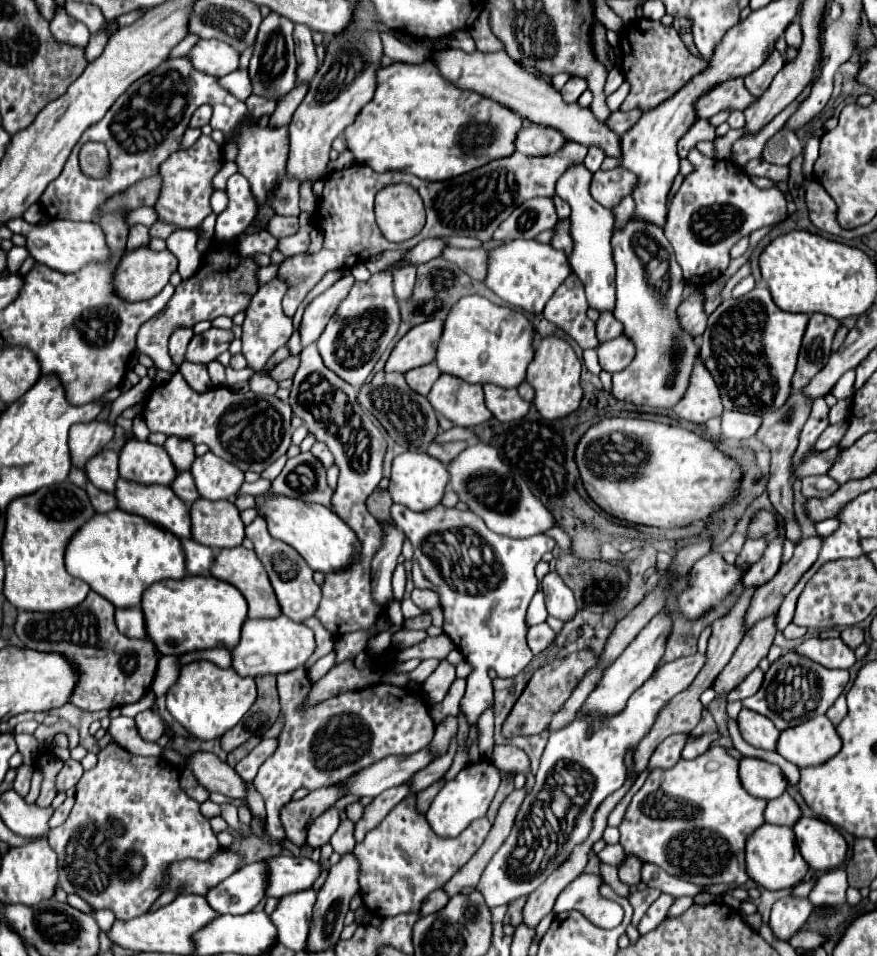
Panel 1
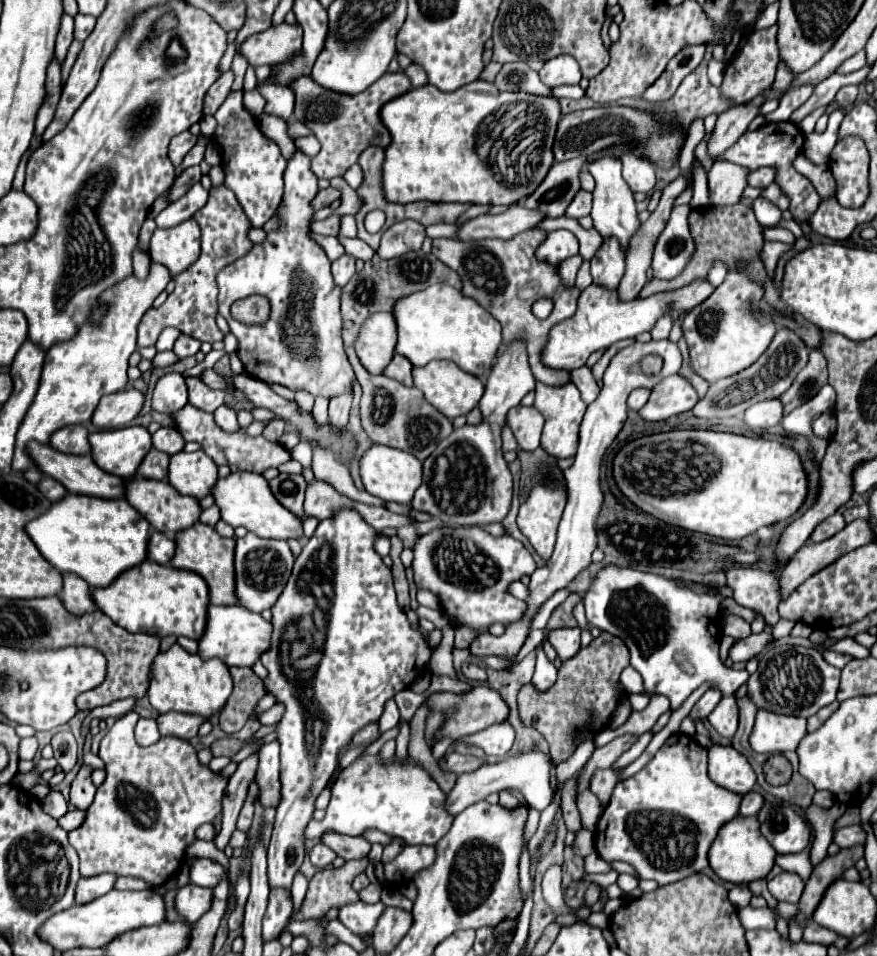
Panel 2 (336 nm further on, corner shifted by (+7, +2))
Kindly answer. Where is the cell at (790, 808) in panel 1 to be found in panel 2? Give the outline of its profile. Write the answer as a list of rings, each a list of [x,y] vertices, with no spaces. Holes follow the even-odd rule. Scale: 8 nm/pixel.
[[[750,791],[750,793],[746,793],[744,797],[742,797],[742,803],[740,803],[740,815],[742,817],[750,817],[750,815],[758,815],[758,811],[762,809],[762,805],[764,805],[764,799],[762,799],[762,795],[758,793],[758,791]]]

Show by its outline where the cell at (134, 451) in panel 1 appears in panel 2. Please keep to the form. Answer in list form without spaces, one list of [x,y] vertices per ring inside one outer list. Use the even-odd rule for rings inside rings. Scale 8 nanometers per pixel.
[[[140,425],[90,433],[88,443],[94,463],[98,463],[102,471],[122,479],[136,473],[142,457],[146,457],[152,447],[148,429]]]

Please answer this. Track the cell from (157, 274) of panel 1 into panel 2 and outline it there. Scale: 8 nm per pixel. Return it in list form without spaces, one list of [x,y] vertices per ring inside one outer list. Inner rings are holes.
[[[196,219],[182,221],[176,227],[156,229],[150,241],[150,257],[178,275],[188,269],[200,255],[200,227]]]

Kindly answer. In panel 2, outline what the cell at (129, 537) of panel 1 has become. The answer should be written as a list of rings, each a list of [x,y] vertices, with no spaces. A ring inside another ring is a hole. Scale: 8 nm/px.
[[[66,493],[46,513],[32,519],[24,531],[58,571],[76,573],[90,587],[106,587],[122,571],[146,559],[150,525],[126,499],[90,499],[90,495]]]

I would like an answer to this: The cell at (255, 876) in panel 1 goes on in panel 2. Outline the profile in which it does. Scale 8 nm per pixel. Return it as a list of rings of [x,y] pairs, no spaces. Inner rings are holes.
[[[184,885],[182,889],[178,889],[174,899],[176,911],[188,923],[196,923],[210,909],[210,903],[212,903],[212,891],[198,885]]]

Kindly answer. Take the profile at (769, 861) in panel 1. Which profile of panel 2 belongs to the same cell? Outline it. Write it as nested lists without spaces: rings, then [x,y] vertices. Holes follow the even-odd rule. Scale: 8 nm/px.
[[[734,817],[726,825],[720,827],[714,845],[710,845],[708,851],[708,863],[712,871],[722,879],[730,883],[752,883],[756,879],[762,879],[770,873],[774,867],[776,851],[770,847],[770,843],[760,835],[758,819],[756,817]]]

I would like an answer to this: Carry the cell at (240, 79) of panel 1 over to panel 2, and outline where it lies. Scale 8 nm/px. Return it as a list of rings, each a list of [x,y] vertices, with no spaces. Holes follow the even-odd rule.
[[[260,83],[258,85],[258,91],[266,99],[264,113],[278,115],[284,121],[290,119],[292,109],[294,109],[294,93],[288,87],[282,89],[282,87],[276,87],[276,85],[270,85],[270,83]]]

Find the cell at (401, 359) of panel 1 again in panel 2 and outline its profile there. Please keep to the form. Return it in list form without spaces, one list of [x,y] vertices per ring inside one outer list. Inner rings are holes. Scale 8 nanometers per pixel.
[[[392,313],[370,315],[370,319],[362,323],[354,351],[368,373],[382,375],[394,355],[396,337],[396,321]]]

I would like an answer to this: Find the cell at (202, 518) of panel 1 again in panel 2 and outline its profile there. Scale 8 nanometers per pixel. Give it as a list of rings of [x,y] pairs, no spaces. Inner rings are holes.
[[[130,477],[130,483],[126,483],[126,501],[144,515],[144,519],[152,525],[152,529],[162,533],[178,533],[190,525],[194,525],[200,517],[200,505],[198,499],[180,495],[168,481],[156,481],[156,479],[144,479],[144,477]]]

